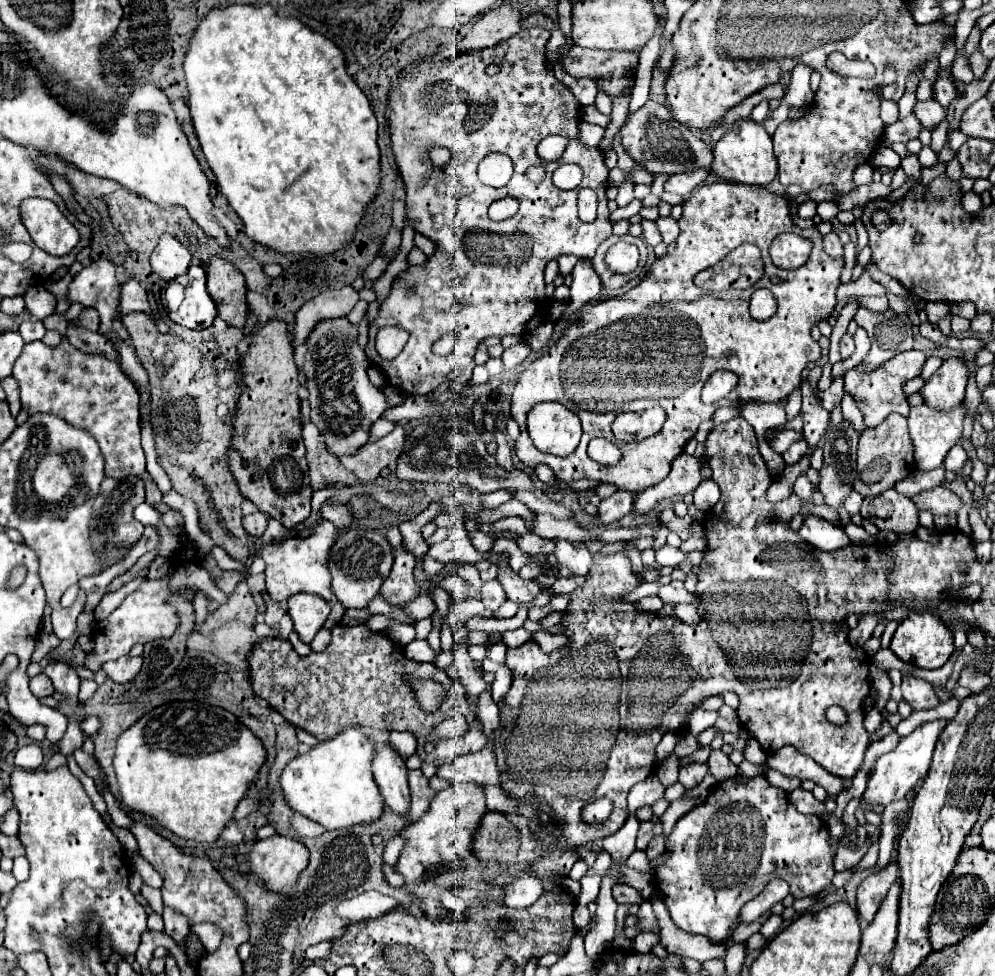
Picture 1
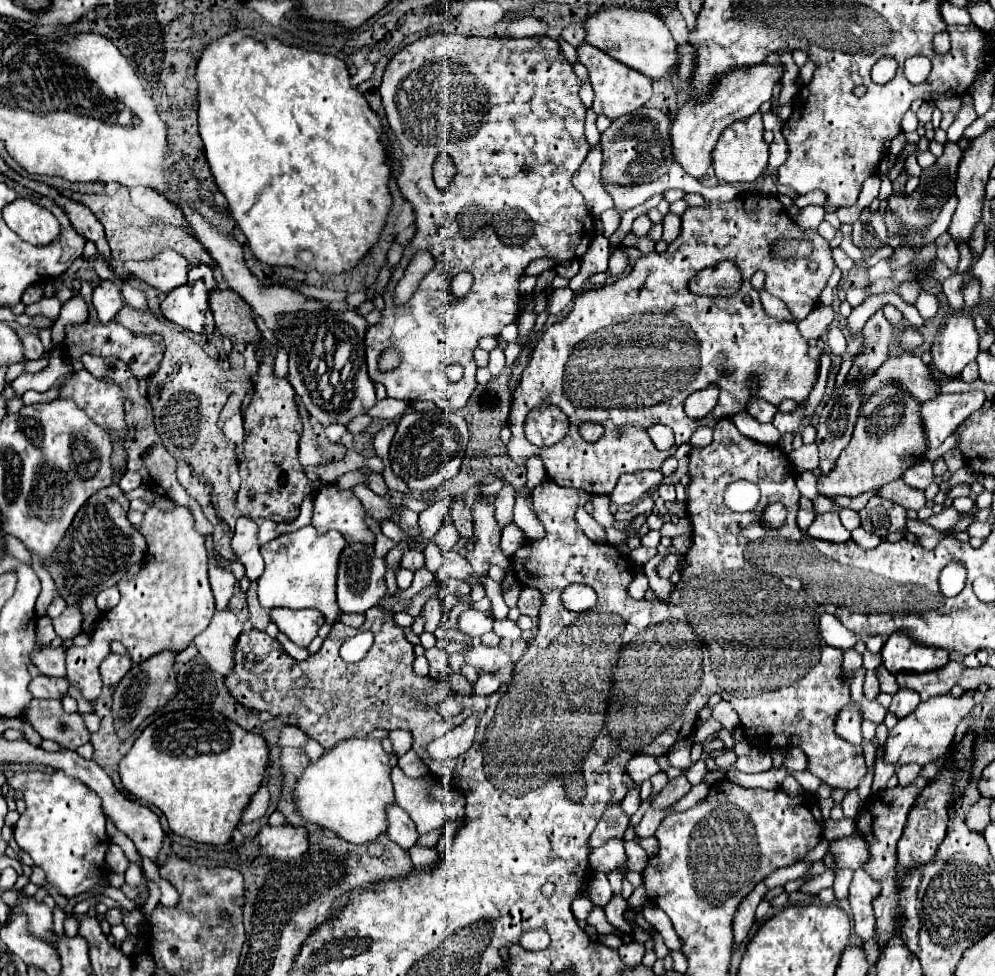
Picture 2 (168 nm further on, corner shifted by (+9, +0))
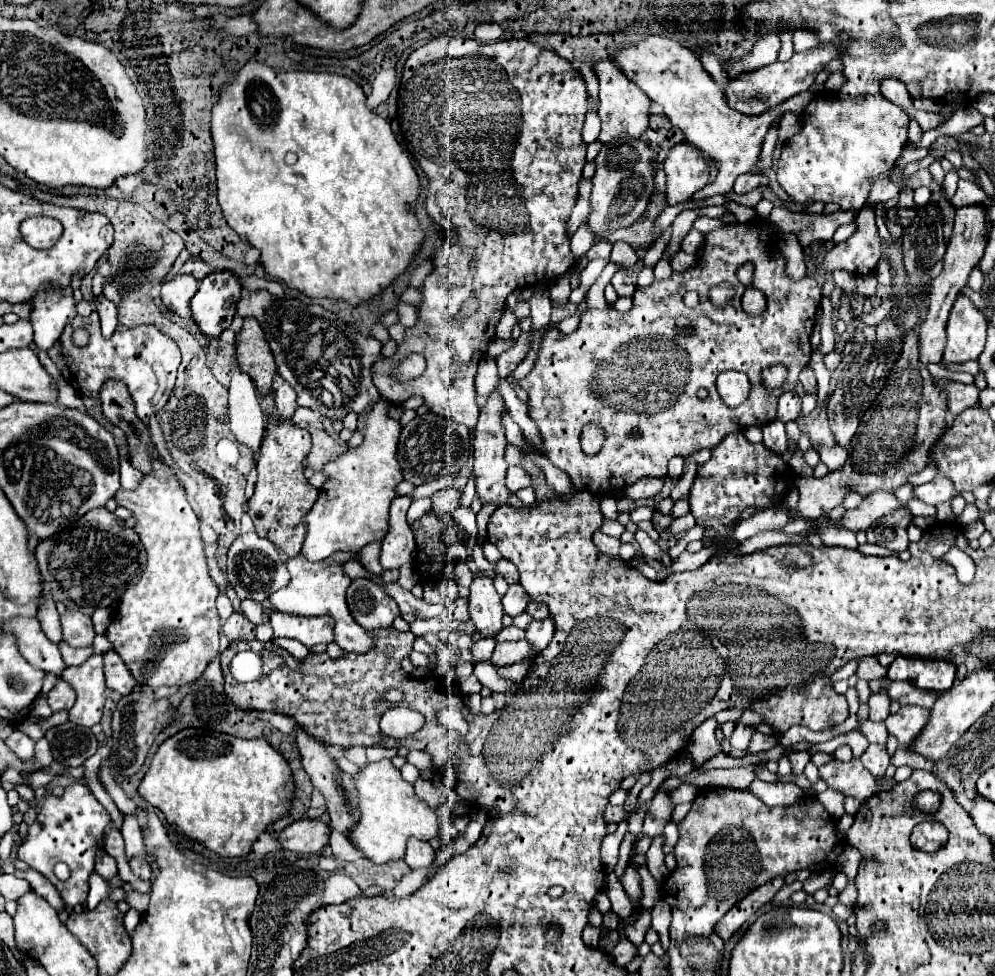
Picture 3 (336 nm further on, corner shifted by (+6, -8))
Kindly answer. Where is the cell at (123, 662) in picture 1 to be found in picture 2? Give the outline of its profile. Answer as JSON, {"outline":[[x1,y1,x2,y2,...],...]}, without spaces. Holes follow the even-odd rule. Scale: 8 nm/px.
{"outline":[[109,654,101,662,101,678,103,678,103,684,107,684,107,686,119,684,121,678,129,672,131,666,133,666,133,662,131,662,131,658,127,654]]}

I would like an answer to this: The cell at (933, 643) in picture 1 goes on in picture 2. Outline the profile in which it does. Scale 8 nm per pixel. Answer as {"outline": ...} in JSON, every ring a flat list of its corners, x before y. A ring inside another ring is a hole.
{"outline":[[897,632,897,636,889,636,883,650,883,666,891,672,931,672,943,668,949,662,949,652,941,648,919,648,919,644,911,644,907,636]]}

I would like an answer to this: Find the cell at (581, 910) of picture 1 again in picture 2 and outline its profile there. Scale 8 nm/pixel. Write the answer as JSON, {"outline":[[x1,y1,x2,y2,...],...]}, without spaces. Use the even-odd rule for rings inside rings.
{"outline":[[579,896,579,898,575,898,573,900,573,914,575,914,575,918,577,920,585,920,587,916,589,916,589,912,591,912,591,908,593,908,593,904,591,904,591,900,589,898,583,898,583,896]]}

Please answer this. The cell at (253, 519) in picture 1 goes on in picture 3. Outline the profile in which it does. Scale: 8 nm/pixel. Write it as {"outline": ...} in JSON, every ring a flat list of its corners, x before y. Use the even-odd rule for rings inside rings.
{"outline":[[252,530,252,532,246,532,246,534,238,536,234,540,234,544,230,546,226,578,234,586,236,594,240,596,240,600,252,598,252,600,262,604,272,592,276,592,278,588,284,588,288,584,290,574,286,572,284,556,276,550,276,546,270,540,266,540,266,538,260,538]]}

